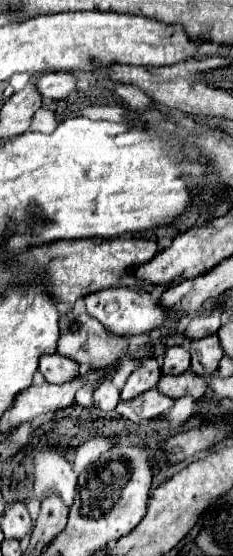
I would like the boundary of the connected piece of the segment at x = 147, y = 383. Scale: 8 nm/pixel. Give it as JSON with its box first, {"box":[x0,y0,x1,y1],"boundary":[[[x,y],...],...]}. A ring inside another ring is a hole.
{"box":[121,358,161,400],"boundary":[[[143,358],[139,360],[139,366],[131,372],[127,378],[123,390],[121,390],[121,400],[131,400],[133,396],[139,396],[141,392],[155,388],[157,380],[161,378],[161,370],[155,358]]]}

